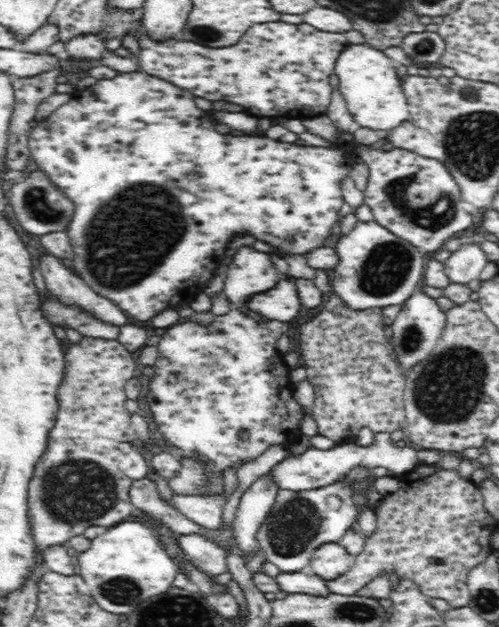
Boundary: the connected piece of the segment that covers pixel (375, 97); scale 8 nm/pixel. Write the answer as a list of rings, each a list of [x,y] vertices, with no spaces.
[[[368,42],[348,44],[336,63],[340,91],[348,103],[354,121],[381,134],[397,128],[406,119],[409,105],[402,89],[403,78],[386,52]]]

